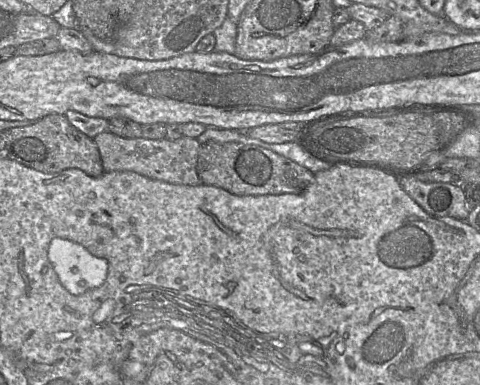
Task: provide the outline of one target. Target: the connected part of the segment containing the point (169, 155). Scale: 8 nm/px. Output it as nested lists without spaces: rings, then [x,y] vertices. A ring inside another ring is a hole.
[[[106,131],[95,136],[93,140],[98,147],[104,172],[132,171],[171,184],[202,184],[196,170],[201,144],[196,138],[182,136],[173,141],[166,138],[125,138]]]

